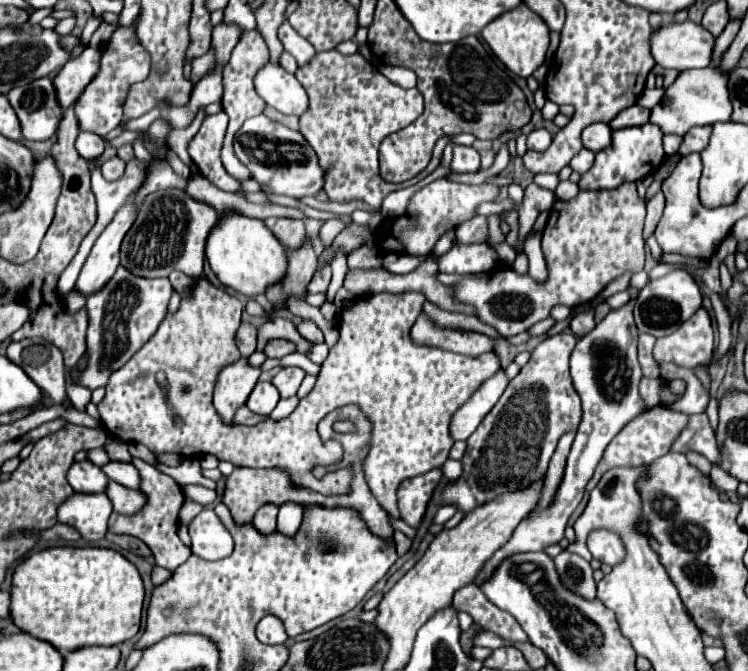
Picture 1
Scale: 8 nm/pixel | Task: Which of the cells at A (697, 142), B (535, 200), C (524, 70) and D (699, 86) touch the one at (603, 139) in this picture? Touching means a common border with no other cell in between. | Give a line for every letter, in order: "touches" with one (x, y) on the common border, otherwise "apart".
A: apart
B: apart
C: apart
D: apart

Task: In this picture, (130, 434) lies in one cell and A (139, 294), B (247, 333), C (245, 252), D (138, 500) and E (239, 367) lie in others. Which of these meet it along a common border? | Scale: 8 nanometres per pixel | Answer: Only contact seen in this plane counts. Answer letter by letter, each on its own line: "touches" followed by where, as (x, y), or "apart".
A: touches (136, 352)
B: touches (235, 341)
C: touches (229, 291)
D: apart
E: touches (213, 391)

